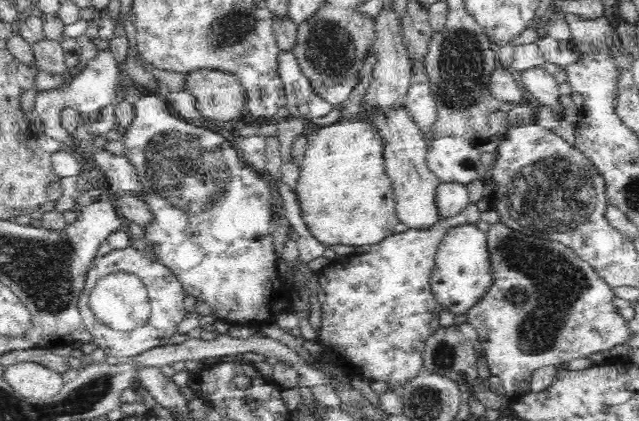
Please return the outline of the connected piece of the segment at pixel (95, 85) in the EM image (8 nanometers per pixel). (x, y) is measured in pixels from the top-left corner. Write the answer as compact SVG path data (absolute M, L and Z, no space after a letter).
M101 50L89 62L89 67L79 69L78 73L72 77L72 80L68 84L57 89L38 92L35 95L35 102L33 101L33 110L40 116L44 126L44 132L55 138L55 140L58 140L62 144L63 149L74 151L71 134L60 123L60 116L58 115L60 108L64 106L73 107L84 117L94 112L99 112L105 106L111 106L111 102L116 99L117 84L119 84L119 78L117 78L116 61L110 51Z

